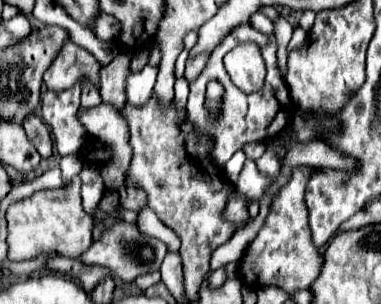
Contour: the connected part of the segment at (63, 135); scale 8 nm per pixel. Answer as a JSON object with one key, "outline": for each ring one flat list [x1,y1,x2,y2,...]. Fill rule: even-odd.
{"outline":[[78,80,72,88,62,92,46,90,42,98,42,118,46,124,50,124,56,148,62,156,80,152,88,138,86,128,78,118,80,94,82,94,82,80]]}

